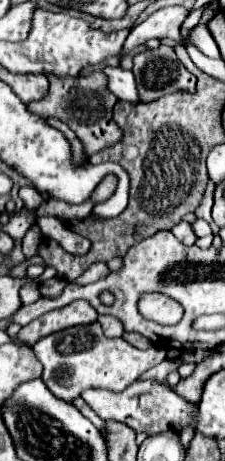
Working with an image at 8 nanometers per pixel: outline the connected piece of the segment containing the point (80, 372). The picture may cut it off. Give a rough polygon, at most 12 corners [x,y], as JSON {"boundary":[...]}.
{"boundary":[[98,321],[34,345],[42,381],[72,403],[122,391],[166,359],[106,337]]}

